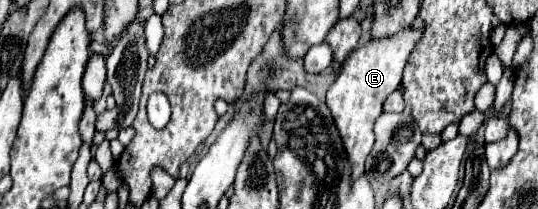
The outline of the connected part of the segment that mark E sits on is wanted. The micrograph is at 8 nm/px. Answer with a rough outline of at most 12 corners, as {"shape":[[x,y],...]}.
{"shape":[[421,30],[369,40],[327,92],[351,178]]}

